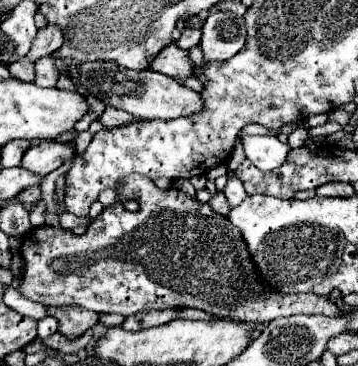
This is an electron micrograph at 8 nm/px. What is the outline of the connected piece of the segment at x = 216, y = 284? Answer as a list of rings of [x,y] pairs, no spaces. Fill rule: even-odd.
[[[128,176],[122,182],[122,188],[118,188],[116,204],[108,206],[104,214],[92,220],[86,234],[74,236],[70,230],[44,224],[24,236],[20,256],[24,260],[24,272],[18,292],[44,306],[82,306],[98,314],[114,312],[122,316],[142,310],[200,308],[216,316],[232,316],[244,322],[272,322],[274,318],[292,314],[342,314],[336,304],[314,294],[270,294],[258,278],[238,228],[234,228],[228,218],[216,214],[208,204],[202,204],[176,188],[160,190],[144,176]],[[122,196],[134,196],[140,202],[140,208],[136,212],[128,212],[122,208]]]

